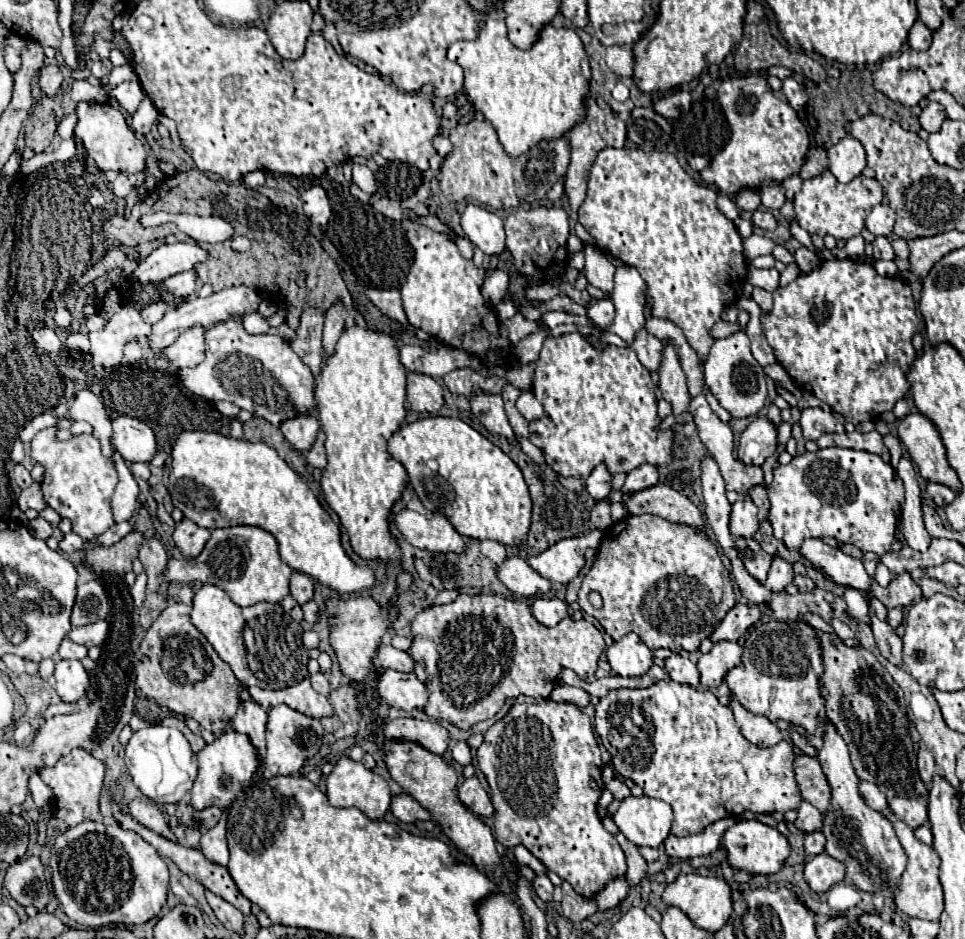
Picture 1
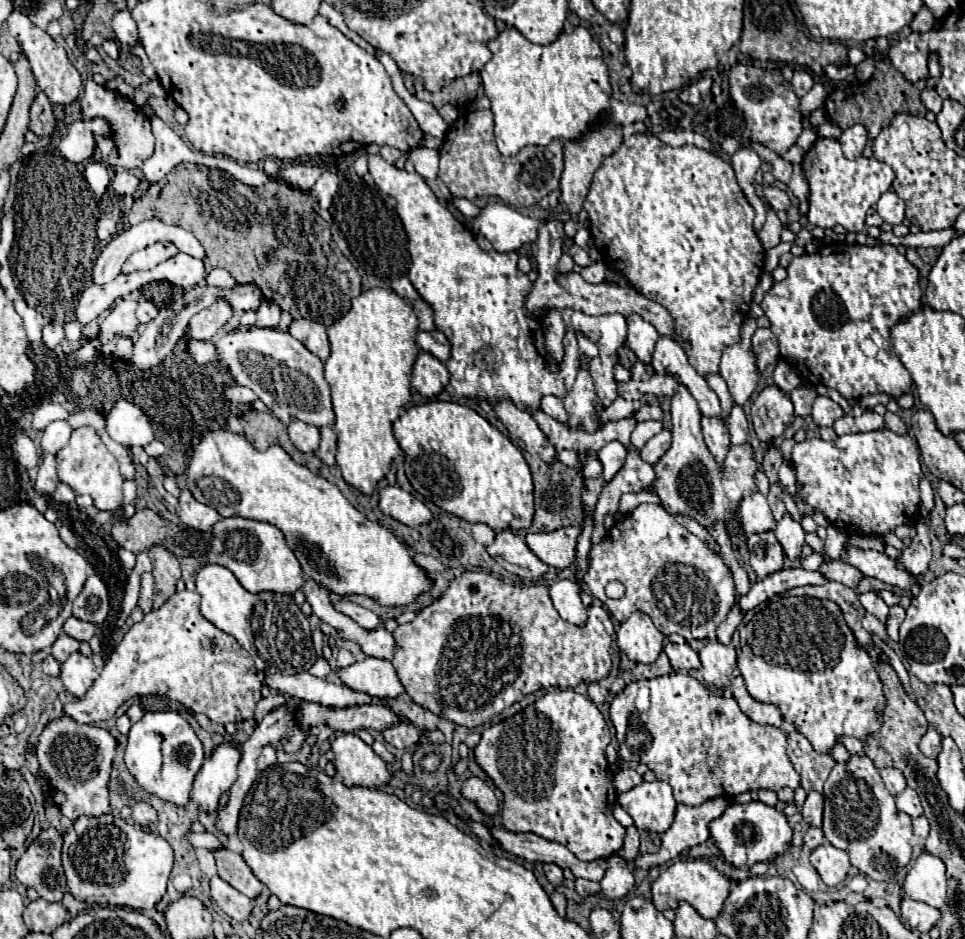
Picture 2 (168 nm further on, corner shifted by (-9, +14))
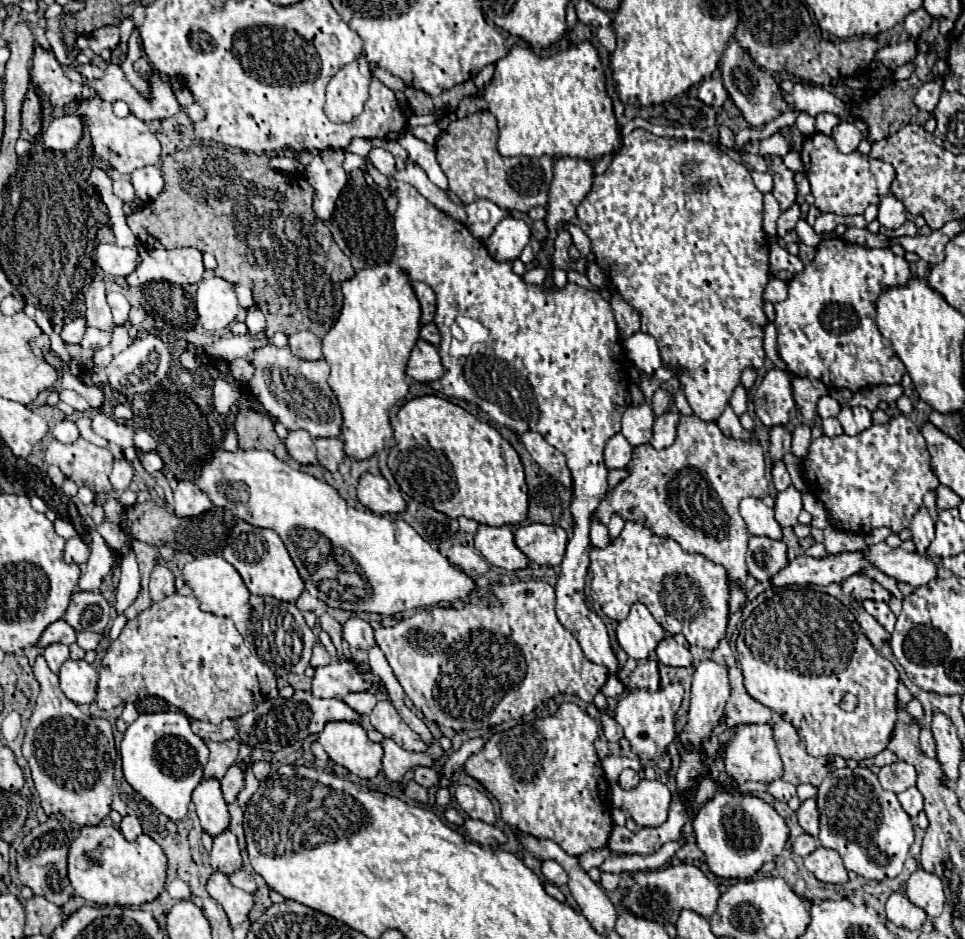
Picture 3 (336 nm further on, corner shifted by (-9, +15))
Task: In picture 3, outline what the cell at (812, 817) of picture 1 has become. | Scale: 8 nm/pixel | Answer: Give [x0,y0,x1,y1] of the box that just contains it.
[796,798,820,838]

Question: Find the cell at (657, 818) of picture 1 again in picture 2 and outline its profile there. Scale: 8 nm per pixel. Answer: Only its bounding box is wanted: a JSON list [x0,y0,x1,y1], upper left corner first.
[618,781,676,833]

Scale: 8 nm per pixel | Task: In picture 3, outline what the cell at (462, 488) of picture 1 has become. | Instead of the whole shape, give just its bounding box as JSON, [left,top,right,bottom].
[388,396,528,526]

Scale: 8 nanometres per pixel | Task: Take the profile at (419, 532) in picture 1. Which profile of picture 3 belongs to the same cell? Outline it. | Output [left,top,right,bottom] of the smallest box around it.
[358,474,406,514]

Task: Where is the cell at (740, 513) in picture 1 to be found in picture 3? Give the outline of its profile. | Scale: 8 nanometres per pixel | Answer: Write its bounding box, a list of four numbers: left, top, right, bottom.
[740,498,782,540]

